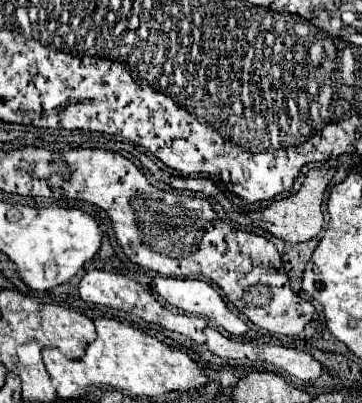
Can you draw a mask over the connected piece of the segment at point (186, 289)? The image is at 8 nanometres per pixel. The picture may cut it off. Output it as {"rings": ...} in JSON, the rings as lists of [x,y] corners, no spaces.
{"rings":[[[156,277],[154,285],[162,299],[168,301],[172,307],[178,307],[192,315],[208,317],[232,335],[244,335],[248,331],[246,321],[232,313],[220,293],[202,279]]]}

